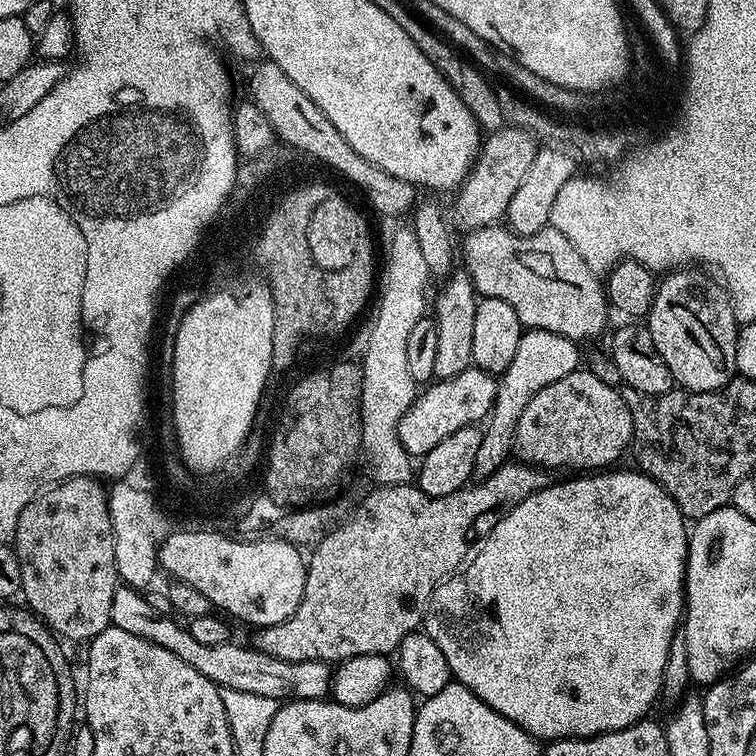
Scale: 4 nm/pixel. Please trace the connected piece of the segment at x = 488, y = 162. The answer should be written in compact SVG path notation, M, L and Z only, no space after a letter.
M505 126L489 136L492 137L489 140L487 137L478 157L478 167L455 193L456 216L472 228L487 228L489 224L503 221L507 217L510 200L524 185L524 179L530 174L538 151L536 137L525 128Z

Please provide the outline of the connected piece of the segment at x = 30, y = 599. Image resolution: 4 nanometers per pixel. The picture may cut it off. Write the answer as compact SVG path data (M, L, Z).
M95 475L70 476L67 480L61 480L58 484L45 487L22 510L22 514L18 518L18 526L16 527L14 537L14 547L18 554L18 562L22 566L22 586L20 591L22 593L22 600L25 600L23 603L35 615L39 616L57 637L63 638L65 636L68 640L90 642L98 634L102 634L102 630L109 628L112 623L110 618L110 602L114 598L114 590L118 583L118 577L114 560L114 534L112 533L112 522L110 520L110 510L108 509L108 494L105 485L102 486L99 483L101 481Z

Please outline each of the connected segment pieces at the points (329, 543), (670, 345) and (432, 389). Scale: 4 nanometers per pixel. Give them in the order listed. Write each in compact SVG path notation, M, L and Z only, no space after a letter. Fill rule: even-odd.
M512 458L509 459L508 463L498 466L489 476L477 479L475 482L469 482L465 484L463 488L454 490L452 494L446 494L445 496L428 496L419 486L412 482L407 484L381 484L373 487L373 492L366 493L365 496L361 498L360 505L358 505L337 528L329 527L324 535L315 541L314 547L311 549L311 551L313 550L312 556L310 552L306 560L308 573L306 574L306 582L304 583L302 602L298 606L298 610L294 610L294 614L282 622L261 627L259 629L259 647L263 648L265 652L273 652L278 658L286 658L287 660L315 660L321 658L331 661L335 658L347 658L366 652L395 653L397 649L399 649L402 638L404 638L406 634L415 631L425 619L428 604L432 600L432 591L436 588L437 584L439 584L444 577L452 575L453 572L457 571L457 569L469 559L474 545L483 540L490 530L494 530L496 523L498 523L515 504L522 502L531 492L549 488L553 482L554 476L549 469L541 466L533 466L527 462L521 462L519 459Z
M704 270L669 271L665 275L668 277L659 281L656 298L646 317L650 334L658 346L658 354L662 354L662 362L670 366L673 381L690 392L719 392L721 388L728 387L737 375L734 362L738 331L736 306L727 287L719 279L711 280L707 274Z
M475 366L462 370L462 374L454 374L449 380L437 379L429 383L396 423L396 433L402 446L406 446L413 457L423 458L427 452L434 450L434 446L438 446L438 442L442 442L442 438L454 434L454 430L470 424L479 425L492 411L497 385L498 380L493 373Z

